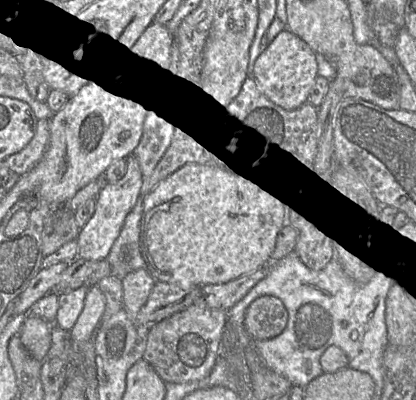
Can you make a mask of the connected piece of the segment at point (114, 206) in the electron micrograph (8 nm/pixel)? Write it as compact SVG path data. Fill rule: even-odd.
M129 155L126 158L126 163L127 168L124 177L115 183L108 183L103 189L100 189L96 197L95 212L86 225L81 228L77 237L78 258L94 261L106 259L120 234L127 214L135 206L141 194L144 177L134 155Z

